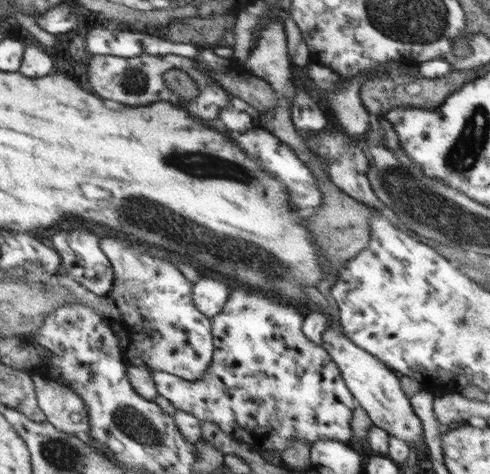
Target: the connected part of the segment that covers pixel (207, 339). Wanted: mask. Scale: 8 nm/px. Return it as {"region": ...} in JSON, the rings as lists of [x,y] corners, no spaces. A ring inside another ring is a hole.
{"region":[[[117,236],[103,237],[100,247],[114,266],[114,285],[108,295],[94,295],[85,291],[82,284],[64,271],[56,275],[57,281],[70,294],[81,299],[87,308],[95,308],[97,313],[105,319],[105,323],[111,325],[112,331],[120,340],[125,361],[147,368],[152,372],[168,372],[189,382],[201,382],[213,362],[216,345],[214,344],[212,319],[201,312],[192,300],[194,283],[181,274],[177,265],[155,257],[151,253],[151,247],[145,248],[143,244],[123,241]]]}

